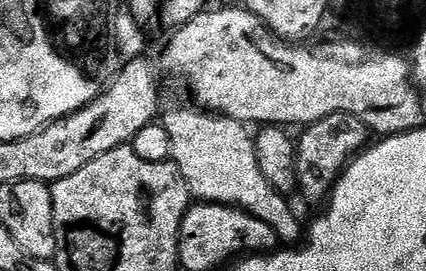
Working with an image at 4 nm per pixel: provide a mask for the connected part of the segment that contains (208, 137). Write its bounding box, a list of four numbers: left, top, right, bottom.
[163,108,303,245]

